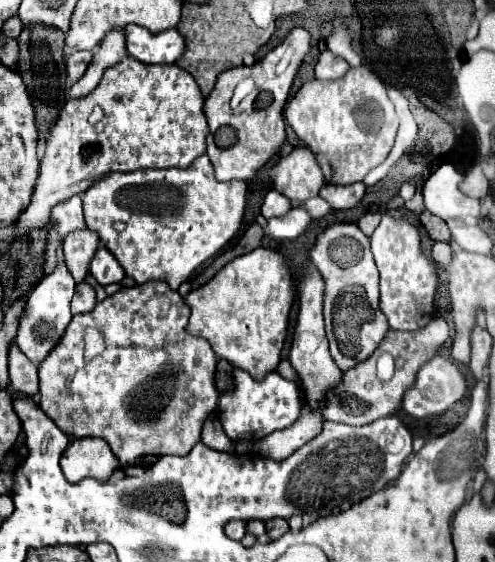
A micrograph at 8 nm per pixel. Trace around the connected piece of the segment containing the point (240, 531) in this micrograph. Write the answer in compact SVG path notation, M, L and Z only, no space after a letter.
M230 521L230 523L226 523L224 531L229 538L241 541L246 534L246 523L244 521Z

